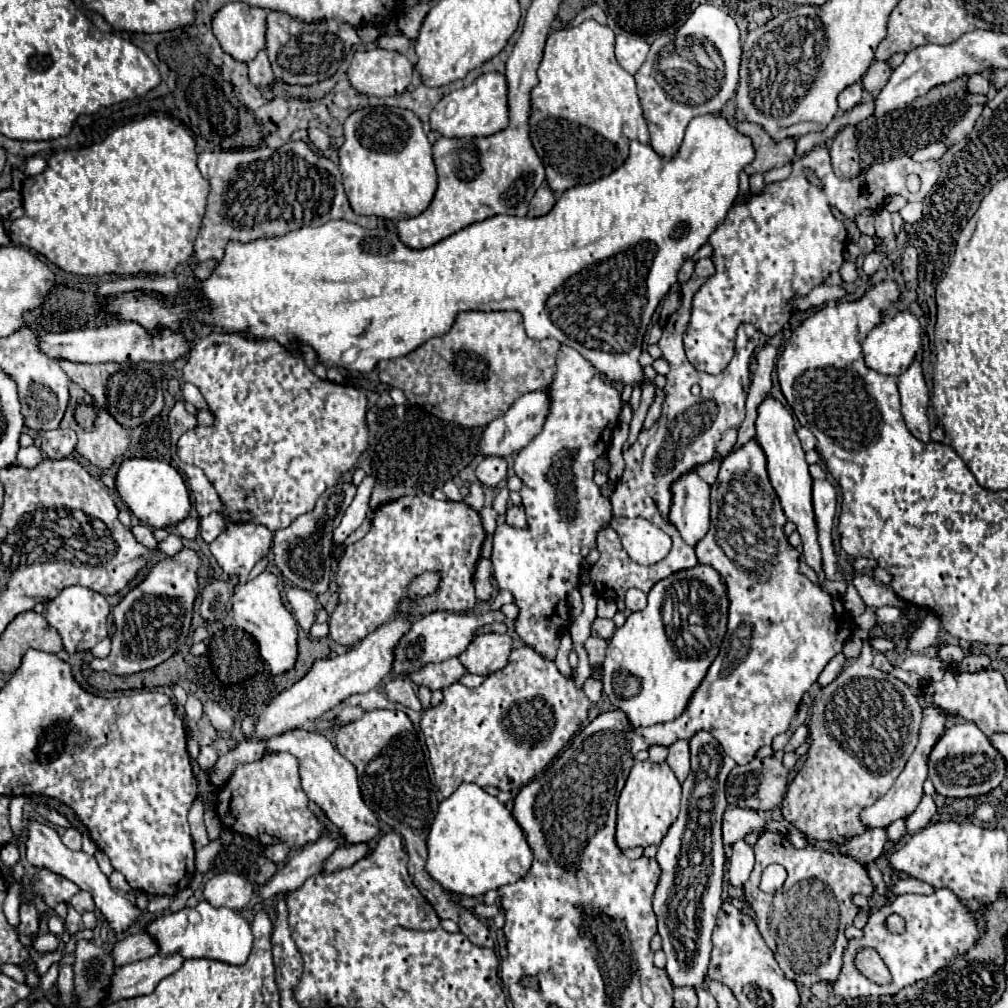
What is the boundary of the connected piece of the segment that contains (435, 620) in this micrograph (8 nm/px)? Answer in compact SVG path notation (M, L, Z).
M434 611L420 619L416 619L410 627L410 631L402 637L400 645L396 647L396 659L394 659L394 675L408 677L410 671L416 671L422 667L422 663L440 663L450 657L456 657L466 651L466 647L476 637L476 631L484 625L502 623L504 615L500 611L488 611L488 613L454 613L454 611Z

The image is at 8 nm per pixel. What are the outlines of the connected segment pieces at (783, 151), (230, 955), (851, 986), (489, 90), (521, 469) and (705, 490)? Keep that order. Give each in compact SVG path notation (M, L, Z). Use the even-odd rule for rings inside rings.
M744 121L736 125L740 133L748 135L754 141L754 149L756 149L756 159L746 167L746 173L766 173L770 169L782 167L784 163L790 163L794 159L794 149L796 149L796 139L794 137L786 137L782 141L772 139L764 127Z
M208 901L198 903L196 907L184 907L178 913L168 913L158 917L148 925L148 933L158 941L160 955L180 953L184 959L214 959L230 965L246 963L254 935L250 931L250 921L246 921L238 911L228 907L212 907Z
M936 889L934 895L900 895L888 907L882 907L878 913L870 915L868 925L864 927L864 937L860 941L850 941L844 953L844 969L838 981L834 983L834 993L840 997L864 997L864 995L894 995L902 987L916 981L932 977L938 969L952 963L956 957L964 955L978 939L978 929L974 919L968 915L962 901L950 889ZM888 915L902 915L906 929L904 933L892 933L886 925ZM862 949L876 949L880 959L890 969L892 981L888 985L876 985L858 973L854 957Z
M498 71L484 73L472 85L444 95L430 113L432 127L444 137L486 137L508 127L508 121L508 87L506 77Z
M568 345L560 347L556 365L558 373L550 387L550 407L544 427L522 451L518 451L514 459L514 473L522 479L520 497L528 515L528 529L512 529L506 527L506 523L496 527L492 535L494 549L490 557L498 589L508 589L514 597L514 605L518 607L518 617L514 619L518 639L550 661L556 659L560 635L570 623L570 609L566 601L568 593L578 587L580 563L592 549L596 549L596 535L602 527L612 527L620 535L624 549L638 565L660 563L672 547L672 539L650 521L641 517L614 517L610 511L610 497L606 497L602 489L594 483L594 461L608 451L612 441L612 429L616 429L620 411L624 407L620 391L614 389L610 383L602 381L598 369Z
M690 471L678 479L672 487L674 499L670 509L670 521L680 531L688 545L696 545L708 531L710 523L710 487Z

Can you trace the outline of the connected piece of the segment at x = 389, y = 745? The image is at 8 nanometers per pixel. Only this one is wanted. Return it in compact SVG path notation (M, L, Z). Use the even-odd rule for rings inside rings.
M368 711L358 721L352 721L344 727L338 727L336 733L336 749L342 757L346 757L358 771L360 791L364 803L376 813L380 821L396 829L406 845L410 855L408 873L420 893L430 901L440 919L452 919L458 923L460 931L478 947L494 947L494 941L486 929L486 925L472 913L456 905L452 895L444 891L424 869L426 863L426 835L432 825L432 817L438 807L438 799L434 793L434 785L426 771L424 751L418 741L418 735L402 711Z

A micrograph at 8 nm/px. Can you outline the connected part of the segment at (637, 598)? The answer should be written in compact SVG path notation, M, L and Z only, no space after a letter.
M630 589L626 593L624 603L626 603L626 609L630 609L632 613L634 611L642 611L646 607L646 593L642 593L640 589Z

